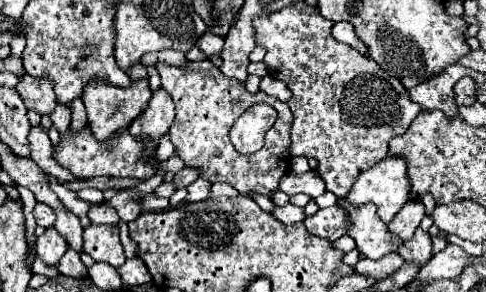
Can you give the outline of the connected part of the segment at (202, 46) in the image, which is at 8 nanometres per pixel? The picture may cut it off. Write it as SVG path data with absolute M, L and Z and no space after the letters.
M205 32L199 40L197 40L197 46L199 50L203 50L207 56L211 54L219 54L221 48L223 48L223 38L213 34L213 32Z

